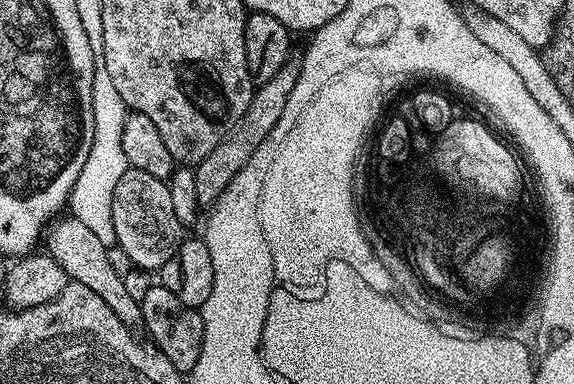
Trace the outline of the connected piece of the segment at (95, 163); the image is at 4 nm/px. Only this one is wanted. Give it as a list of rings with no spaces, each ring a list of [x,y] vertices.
[[[101,62],[95,63],[94,66],[92,114],[94,115],[92,150],[88,154],[88,162],[84,162],[84,170],[70,195],[68,212],[69,215],[80,218],[84,226],[91,228],[96,233],[96,238],[100,238],[100,242],[110,246],[118,239],[118,229],[112,226],[112,202],[116,194],[116,186],[120,186],[120,178],[124,178],[128,167],[122,145],[128,109],[124,98],[120,98],[120,94],[116,91],[108,70]]]

